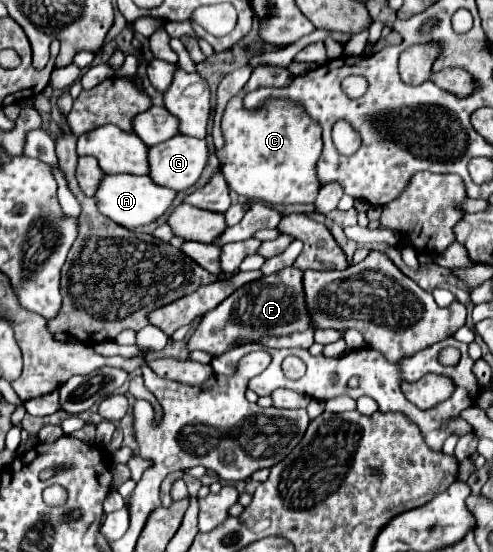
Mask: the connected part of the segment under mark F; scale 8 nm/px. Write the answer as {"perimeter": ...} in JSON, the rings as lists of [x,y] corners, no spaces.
{"perimeter":[[[294,266],[282,268],[276,274],[262,276],[232,296],[228,296],[218,308],[206,314],[188,342],[190,350],[204,350],[212,356],[238,346],[240,338],[260,340],[264,336],[286,336],[310,328],[310,314],[306,312],[304,290],[302,290],[302,272]]]}

